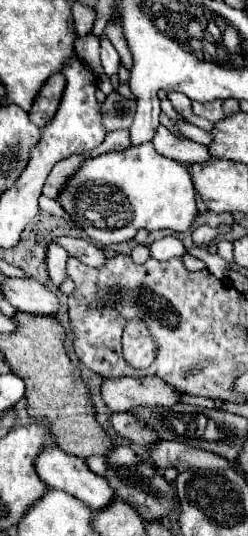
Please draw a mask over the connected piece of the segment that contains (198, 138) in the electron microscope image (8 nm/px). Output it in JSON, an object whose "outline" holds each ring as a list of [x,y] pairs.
{"outline":[[[174,122],[174,124],[184,132],[186,138],[190,138],[190,140],[194,140],[198,144],[204,144],[204,146],[212,144],[212,134],[210,132],[198,128],[198,126],[190,126],[190,124],[178,124],[178,122]]]}

